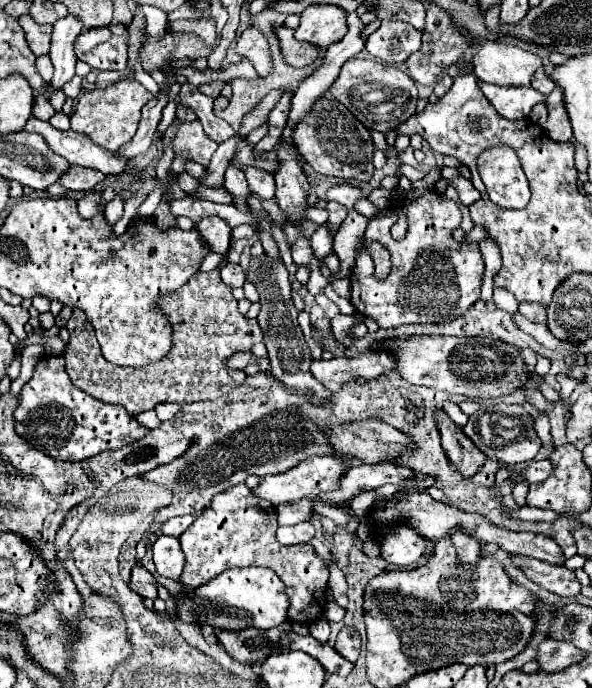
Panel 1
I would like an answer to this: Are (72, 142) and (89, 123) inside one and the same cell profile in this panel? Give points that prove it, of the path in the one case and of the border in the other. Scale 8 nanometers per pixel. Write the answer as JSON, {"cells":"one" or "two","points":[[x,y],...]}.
{"cells":"two","points":[[70,128],[77,133],[82,133],[89,137],[95,145],[101,146],[110,152],[116,152]]}

